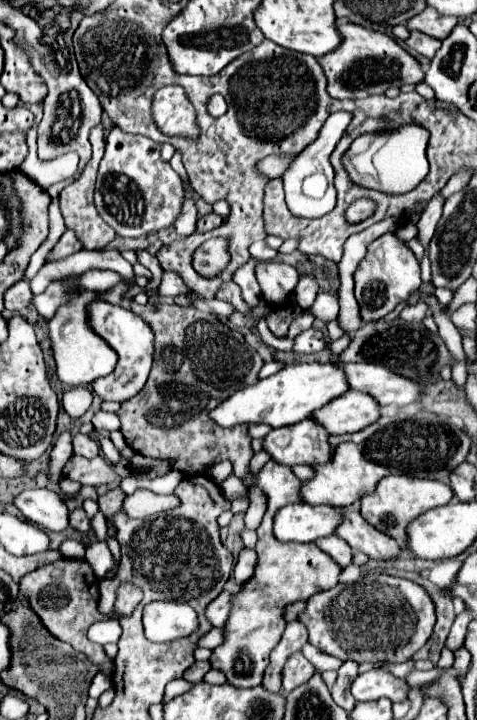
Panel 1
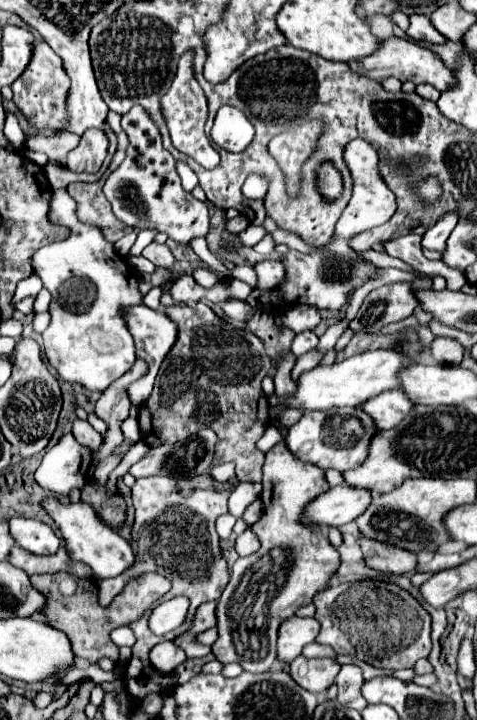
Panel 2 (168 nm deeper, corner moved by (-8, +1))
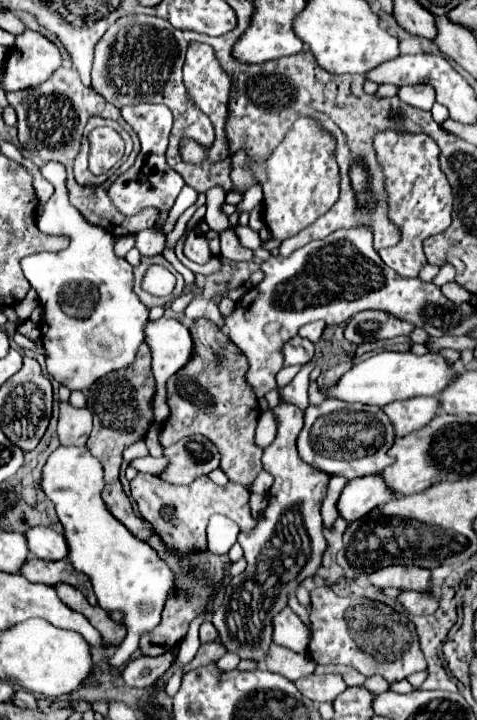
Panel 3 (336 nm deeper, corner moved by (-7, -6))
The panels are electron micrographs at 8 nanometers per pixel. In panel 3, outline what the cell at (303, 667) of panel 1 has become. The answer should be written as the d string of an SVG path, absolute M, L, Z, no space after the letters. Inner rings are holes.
M310 674L306 678L296 680L296 688L312 702L334 702L334 698L346 690L346 684L338 674Z

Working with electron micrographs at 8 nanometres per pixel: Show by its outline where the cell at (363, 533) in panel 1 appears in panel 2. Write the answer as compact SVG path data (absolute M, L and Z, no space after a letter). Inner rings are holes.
M357 535L359 545L365 553L365 563L377 571L389 573L409 573L417 565L417 555L407 549L399 549L395 545L385 545L381 541Z

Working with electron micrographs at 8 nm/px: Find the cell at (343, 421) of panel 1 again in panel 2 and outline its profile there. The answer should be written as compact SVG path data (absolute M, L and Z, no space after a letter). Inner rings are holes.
M389 389L359 405L359 409L373 419L377 429L399 425L411 413L411 407L411 401L405 397L405 393L401 393L401 389Z

